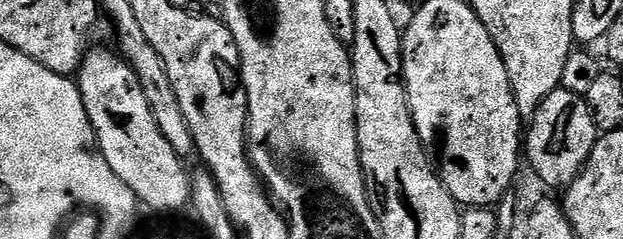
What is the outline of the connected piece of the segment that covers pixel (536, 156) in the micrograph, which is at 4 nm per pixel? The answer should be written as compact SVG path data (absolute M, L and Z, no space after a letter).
M561 88L550 92L526 130L526 162L550 188L566 188L580 175L598 137L598 127L583 93Z

